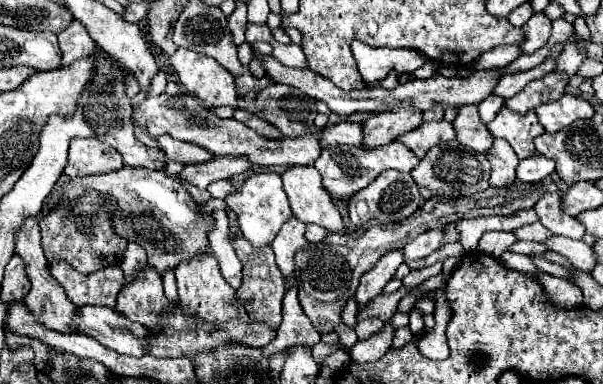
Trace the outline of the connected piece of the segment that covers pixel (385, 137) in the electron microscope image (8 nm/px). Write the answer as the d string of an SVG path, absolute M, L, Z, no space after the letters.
M397 106L391 112L373 114L367 122L363 122L363 150L373 150L385 144L391 144L399 136L415 130L421 124L423 114L415 108Z

